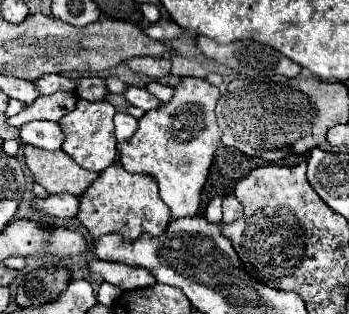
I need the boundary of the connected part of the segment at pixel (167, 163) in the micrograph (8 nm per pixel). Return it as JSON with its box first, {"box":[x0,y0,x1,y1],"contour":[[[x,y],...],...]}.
{"box":[118,77,222,219],"contour":[[[180,77],[180,83],[174,87],[174,97],[162,103],[162,107],[146,111],[138,119],[136,133],[128,141],[118,143],[120,163],[126,171],[156,177],[160,197],[170,207],[172,219],[194,217],[198,213],[200,191],[222,137],[214,113],[218,97],[218,87],[206,79]]]}

